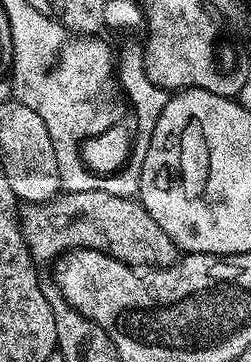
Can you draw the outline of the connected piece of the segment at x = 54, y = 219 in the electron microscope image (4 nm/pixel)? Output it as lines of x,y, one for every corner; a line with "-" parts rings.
69,189
47,203
30,203
23,211
25,242
34,260
56,260
66,251
90,247
121,259
133,267
169,267
179,258
179,248
140,201
133,197
115,197
106,191

